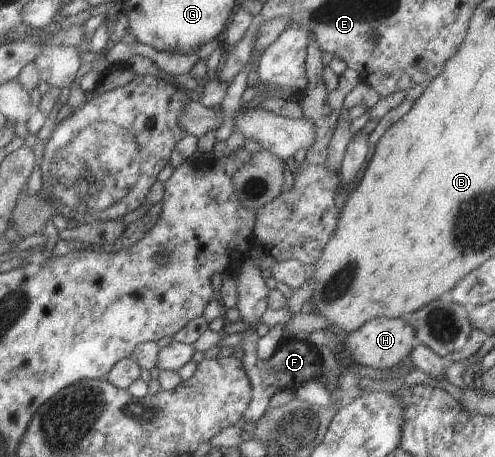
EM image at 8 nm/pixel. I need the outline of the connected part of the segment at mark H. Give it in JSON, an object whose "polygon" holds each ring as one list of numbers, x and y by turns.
{"polygon":[[373,317,361,328,353,333,344,334,344,352,358,365,369,368,393,368,407,360,411,349,415,346,415,331,413,327,402,317,388,319,385,317]]}

